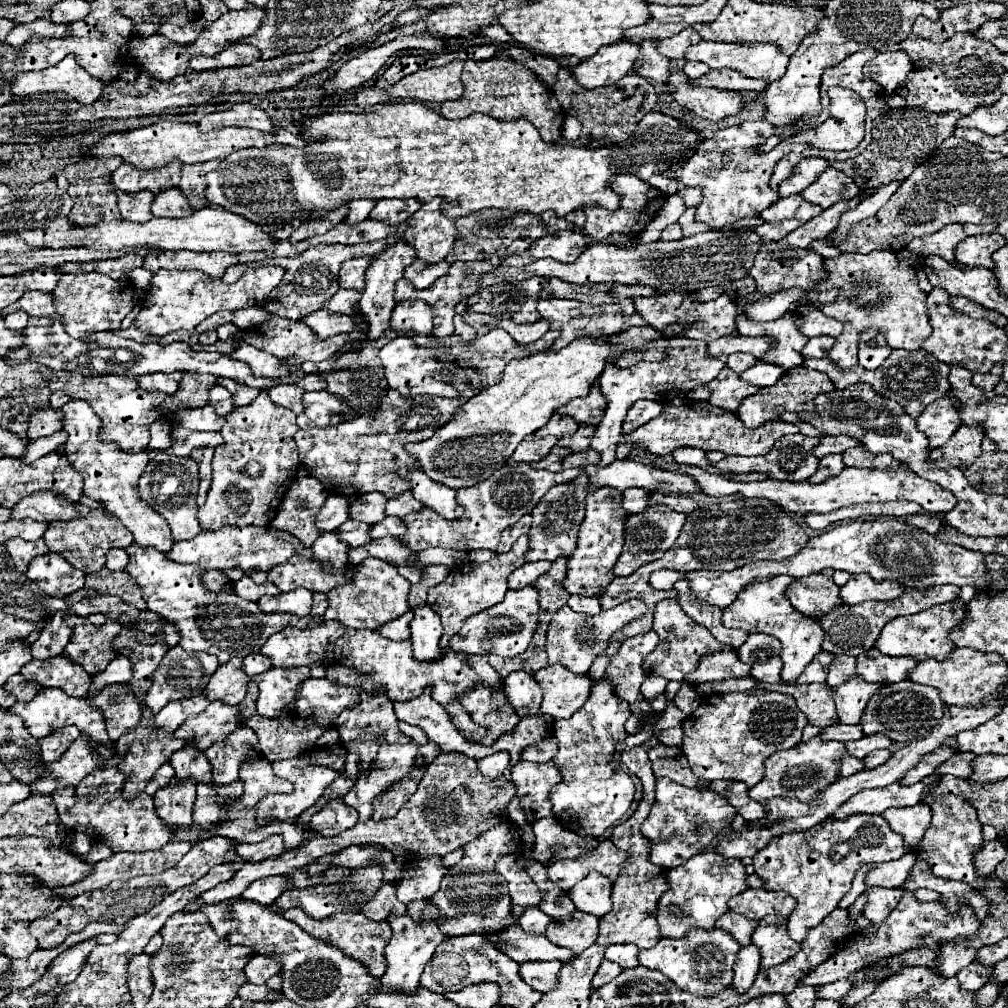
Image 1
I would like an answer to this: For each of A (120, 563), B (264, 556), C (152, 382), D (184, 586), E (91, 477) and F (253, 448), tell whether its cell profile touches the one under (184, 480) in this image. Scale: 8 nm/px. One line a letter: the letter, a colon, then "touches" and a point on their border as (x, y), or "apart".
A: apart
B: touches (191, 538)
C: apart
D: apart
E: touches (154, 508)
F: touches (198, 518)

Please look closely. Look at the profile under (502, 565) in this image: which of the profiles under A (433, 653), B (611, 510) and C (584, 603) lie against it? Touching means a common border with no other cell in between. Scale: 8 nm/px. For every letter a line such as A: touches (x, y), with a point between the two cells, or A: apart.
A: touches (441, 625)
B: apart
C: apart

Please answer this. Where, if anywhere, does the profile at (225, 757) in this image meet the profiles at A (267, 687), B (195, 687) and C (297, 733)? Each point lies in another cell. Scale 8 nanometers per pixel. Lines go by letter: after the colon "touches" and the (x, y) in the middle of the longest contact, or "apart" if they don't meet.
A: apart
B: apart
C: touches (255, 735)

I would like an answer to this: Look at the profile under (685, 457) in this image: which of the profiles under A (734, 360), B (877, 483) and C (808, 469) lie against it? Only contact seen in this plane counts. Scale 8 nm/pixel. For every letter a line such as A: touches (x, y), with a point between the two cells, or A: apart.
A: apart
B: touches (698, 467)
C: touches (718, 468)

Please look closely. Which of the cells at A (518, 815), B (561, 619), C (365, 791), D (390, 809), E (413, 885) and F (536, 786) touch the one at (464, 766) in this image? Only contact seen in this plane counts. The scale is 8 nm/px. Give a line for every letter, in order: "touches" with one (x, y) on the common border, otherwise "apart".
A: touches (507, 806)
B: apart
C: touches (434, 759)
D: touches (405, 802)
E: touches (427, 856)
F: touches (515, 786)

